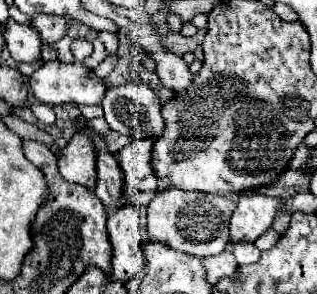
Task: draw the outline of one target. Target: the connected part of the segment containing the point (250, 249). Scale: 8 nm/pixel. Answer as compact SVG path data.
M235 244L233 254L235 254L235 260L239 266L241 264L253 264L261 256L261 252L255 248L255 244Z

